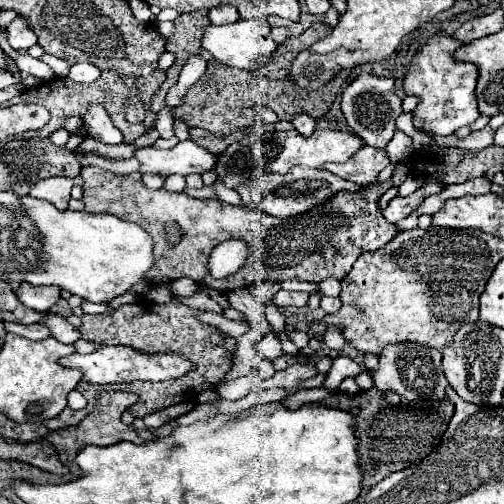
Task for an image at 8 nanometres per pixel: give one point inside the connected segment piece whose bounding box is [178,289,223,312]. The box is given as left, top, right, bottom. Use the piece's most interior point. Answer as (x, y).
(200, 301)

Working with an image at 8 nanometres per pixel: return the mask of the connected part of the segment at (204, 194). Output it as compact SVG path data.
M203 186L200 189L186 187L184 190L189 196L198 199L216 199L216 192L213 186Z

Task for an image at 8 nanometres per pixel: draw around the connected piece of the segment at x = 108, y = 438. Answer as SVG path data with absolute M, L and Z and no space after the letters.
M101 392L101 398L99 398L99 404L95 406L95 410L91 412L91 414L87 414L85 416L85 420L81 420L77 426L69 426L69 428L65 428L65 430L57 430L57 432L51 432L51 434L47 434L47 440L55 446L55 450L57 450L57 454L59 454L59 458L61 458L61 462L71 470L71 476L69 478L64 477L66 479L62 479L65 482L68 480L73 480L73 478L79 478L82 475L81 469L77 466L73 466L73 462L75 462L75 456L87 446L87 444L93 444L93 446L111 446L111 444L117 444L117 442L121 442L121 440L129 440L129 442L143 442L139 436L137 436L137 432L135 432L135 428L133 426L127 426L127 424L123 424L121 422L121 414L129 408L129 406L133 406L135 402L137 402L137 394L133 394L133 392Z

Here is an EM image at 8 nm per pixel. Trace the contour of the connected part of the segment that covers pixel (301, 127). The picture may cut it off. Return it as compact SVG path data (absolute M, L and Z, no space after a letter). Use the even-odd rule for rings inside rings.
M299 114L293 118L293 126L299 134L303 136L311 136L313 130L315 130L315 120L309 116L309 114Z

